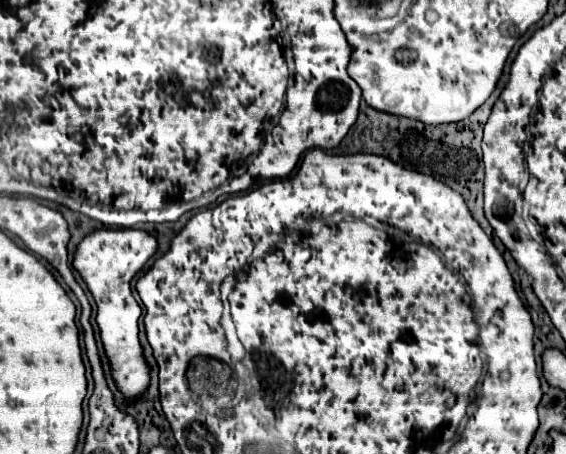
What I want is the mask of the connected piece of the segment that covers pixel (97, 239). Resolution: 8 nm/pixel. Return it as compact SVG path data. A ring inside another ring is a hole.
M93 230L87 234L75 250L73 268L85 280L89 292L97 302L95 322L101 332L101 342L105 348L105 356L111 366L111 378L115 380L117 390L125 396L125 402L137 402L149 388L149 364L143 356L143 348L139 344L139 326L137 320L141 316L141 308L131 294L131 278L143 268L143 264L157 252L157 238L145 230Z

